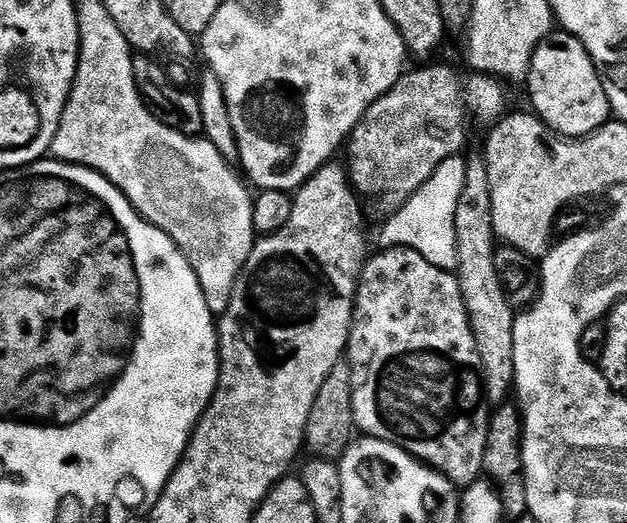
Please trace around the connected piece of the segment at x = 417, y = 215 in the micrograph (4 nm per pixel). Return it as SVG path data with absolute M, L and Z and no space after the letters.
M461 156L440 163L432 177L391 216L394 218L383 229L381 244L387 249L411 249L424 255L424 259L436 267L457 270L459 257L455 220L466 181L466 162Z

